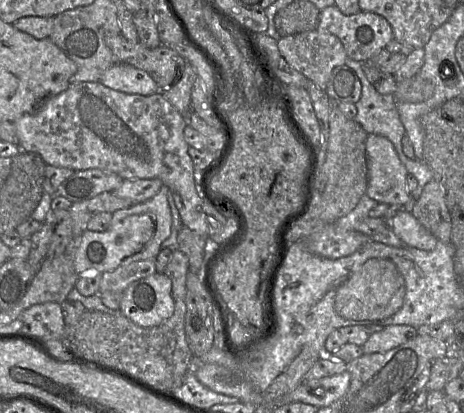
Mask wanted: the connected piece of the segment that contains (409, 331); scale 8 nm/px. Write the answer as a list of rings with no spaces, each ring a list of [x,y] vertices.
[[[389,325],[380,332],[370,334],[366,343],[362,346],[363,354],[385,353],[416,337],[416,328],[410,325]]]

